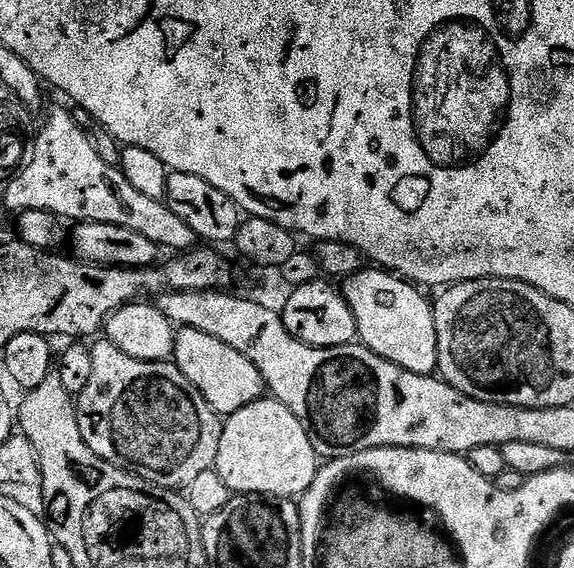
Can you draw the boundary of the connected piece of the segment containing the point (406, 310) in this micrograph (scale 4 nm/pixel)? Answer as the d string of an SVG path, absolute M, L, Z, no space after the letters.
M377 266L345 277L340 291L358 323L357 339L380 358L421 376L438 367L438 339L431 301L421 296L411 281Z

